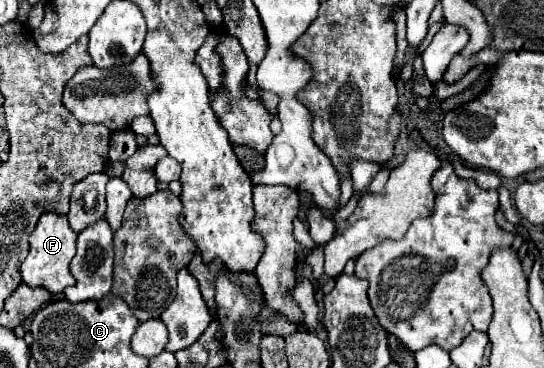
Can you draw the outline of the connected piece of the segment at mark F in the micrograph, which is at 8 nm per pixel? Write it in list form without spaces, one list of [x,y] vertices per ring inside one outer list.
[[[44,213],[30,235],[30,253],[20,267],[22,281],[28,287],[44,287],[50,293],[62,293],[68,285],[74,283],[74,277],[70,275],[68,269],[74,253],[76,253],[76,233],[70,229],[68,219],[64,215]]]

